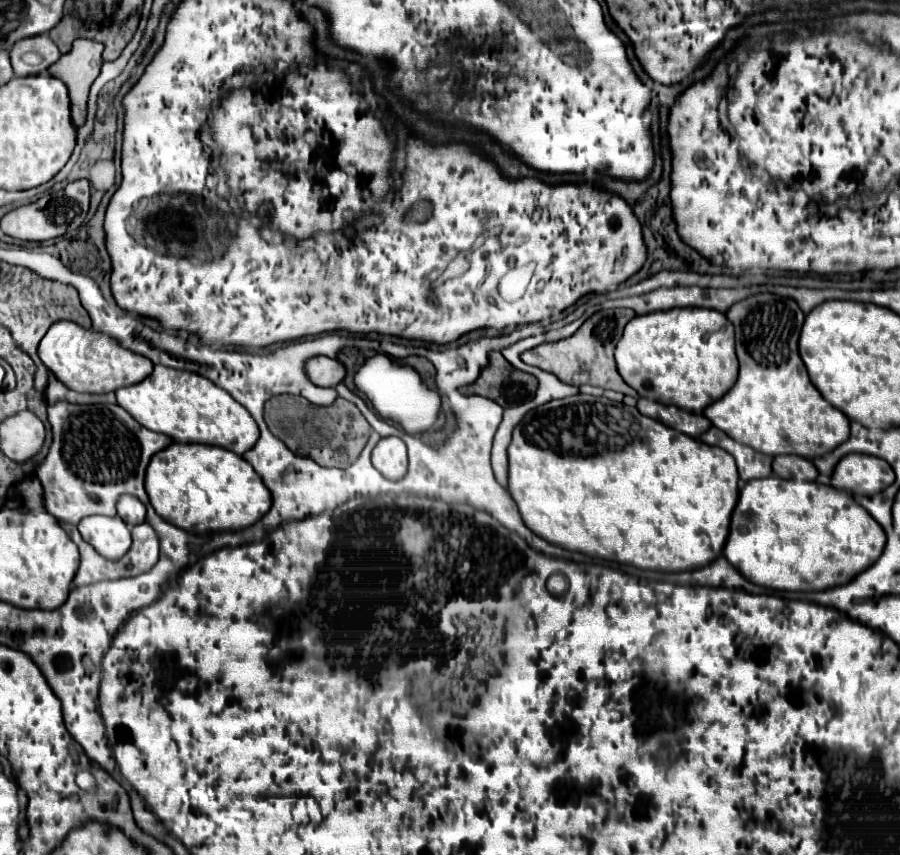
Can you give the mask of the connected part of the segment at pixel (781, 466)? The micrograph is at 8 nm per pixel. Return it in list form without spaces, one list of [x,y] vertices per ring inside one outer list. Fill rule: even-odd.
[[[776,455],[772,461],[772,469],[776,477],[792,477],[804,481],[814,481],[818,477],[812,461],[798,455]]]

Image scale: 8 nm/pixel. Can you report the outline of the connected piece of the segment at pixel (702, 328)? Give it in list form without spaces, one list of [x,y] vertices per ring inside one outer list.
[[[678,307],[668,311],[652,311],[636,315],[624,327],[624,333],[614,349],[614,359],[620,377],[638,391],[640,397],[660,401],[666,405],[680,405],[682,409],[702,413],[712,401],[718,401],[736,381],[738,365],[734,353],[734,329],[724,313],[706,307]]]

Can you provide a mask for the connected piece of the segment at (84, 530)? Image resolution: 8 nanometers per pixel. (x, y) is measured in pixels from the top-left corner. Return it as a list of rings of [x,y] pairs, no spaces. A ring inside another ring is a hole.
[[[84,517],[84,521],[80,521],[78,525],[78,531],[82,539],[106,559],[120,559],[132,543],[130,529],[120,517]]]

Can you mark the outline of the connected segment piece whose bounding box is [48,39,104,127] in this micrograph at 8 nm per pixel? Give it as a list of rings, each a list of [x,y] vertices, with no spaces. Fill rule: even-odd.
[[[76,39],[72,51],[62,55],[60,61],[56,61],[52,69],[48,69],[48,73],[60,77],[70,89],[72,121],[76,121],[76,127],[82,127],[82,123],[86,121],[88,93],[104,65],[102,51],[104,43],[96,43],[90,39]]]

